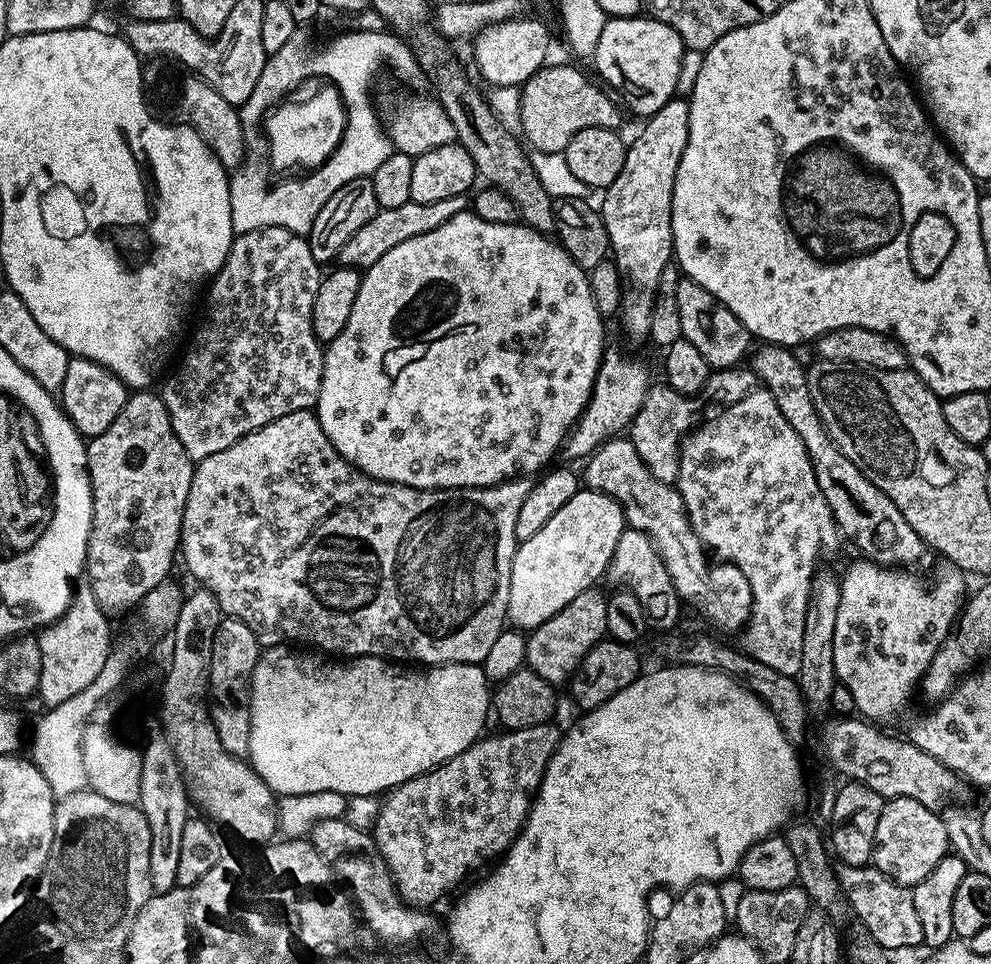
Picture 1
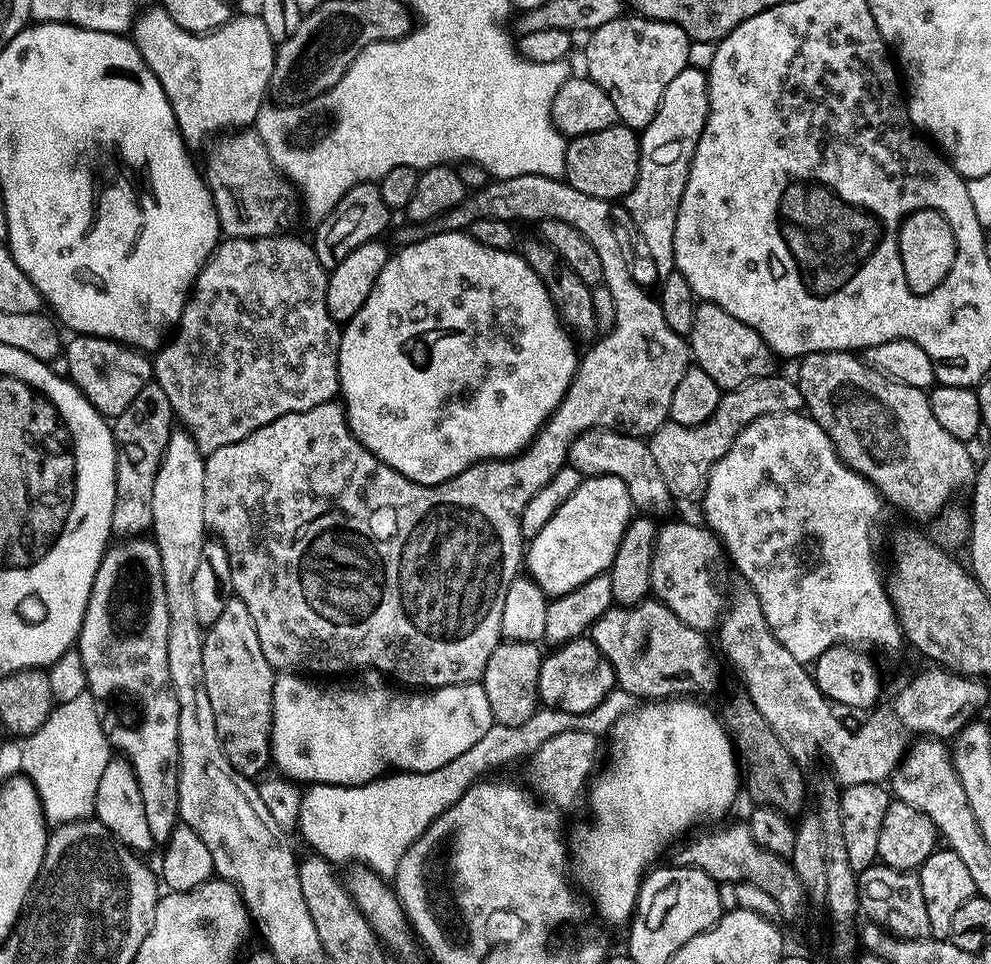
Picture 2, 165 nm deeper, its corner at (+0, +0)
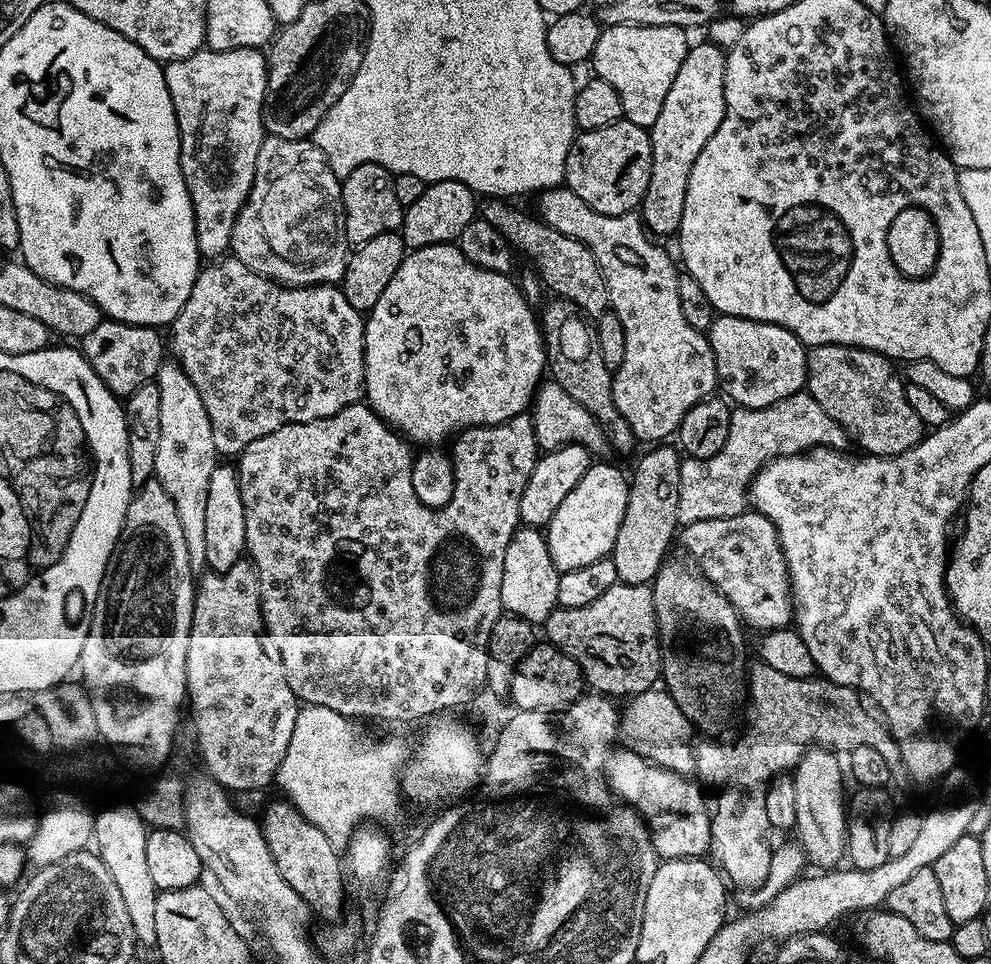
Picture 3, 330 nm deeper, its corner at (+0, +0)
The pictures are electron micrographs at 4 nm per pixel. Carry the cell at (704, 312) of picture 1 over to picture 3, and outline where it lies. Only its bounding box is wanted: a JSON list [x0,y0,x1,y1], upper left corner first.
[706,315,808,408]

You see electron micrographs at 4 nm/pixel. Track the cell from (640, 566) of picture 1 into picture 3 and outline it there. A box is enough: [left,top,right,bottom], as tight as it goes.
[678,510,793,634]

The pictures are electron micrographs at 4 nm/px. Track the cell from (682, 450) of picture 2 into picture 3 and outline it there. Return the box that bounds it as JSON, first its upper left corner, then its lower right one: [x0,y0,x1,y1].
[678,390,849,524]

